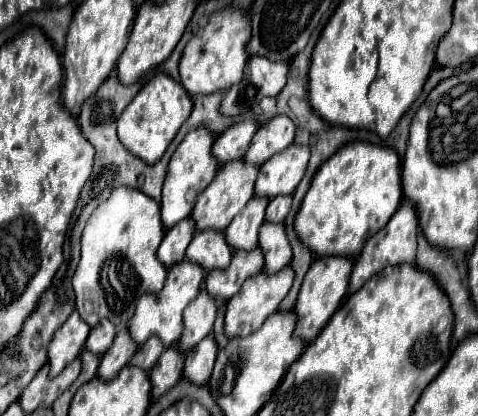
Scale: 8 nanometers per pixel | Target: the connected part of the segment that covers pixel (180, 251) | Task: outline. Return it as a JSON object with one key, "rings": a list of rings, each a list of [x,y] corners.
{"rings":[[[187,218],[187,220],[181,220],[179,224],[175,224],[173,228],[169,228],[165,232],[165,238],[157,250],[157,256],[159,260],[169,268],[177,262],[181,262],[185,258],[185,250],[191,242],[195,234],[195,222],[193,218]]]}

